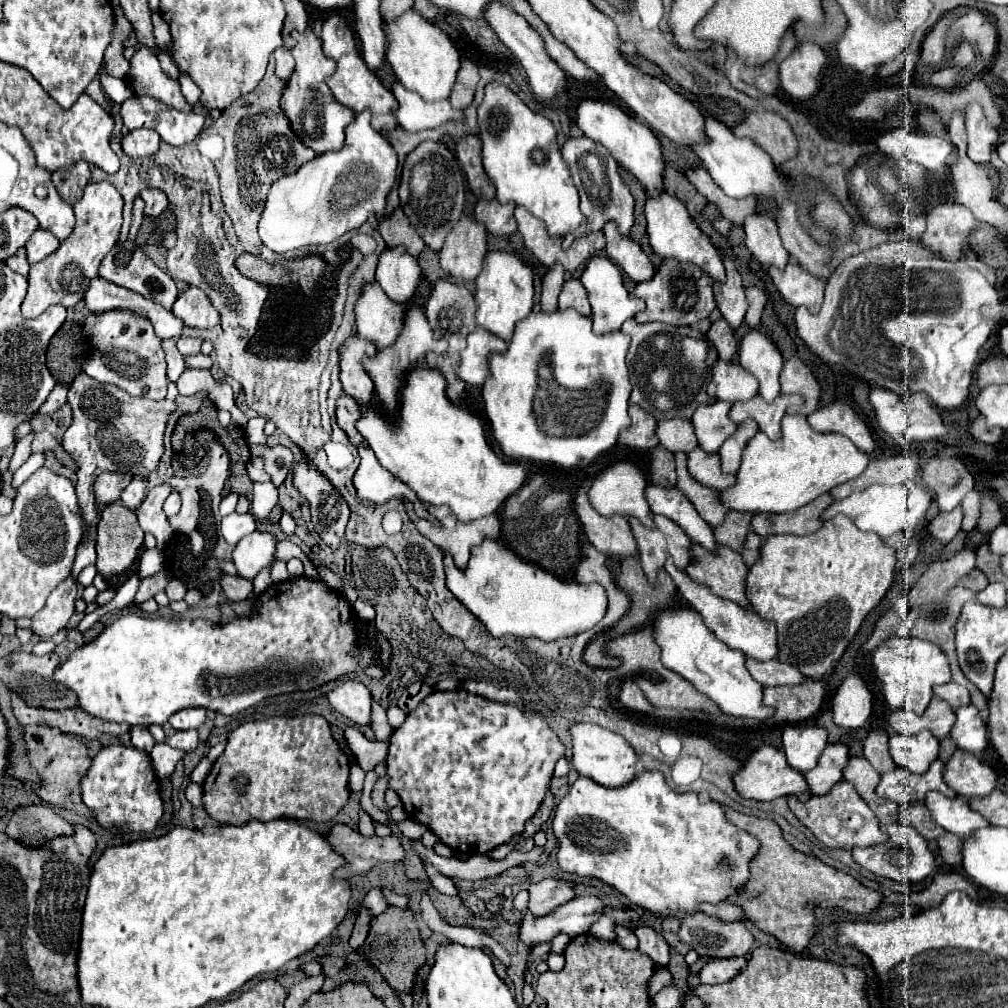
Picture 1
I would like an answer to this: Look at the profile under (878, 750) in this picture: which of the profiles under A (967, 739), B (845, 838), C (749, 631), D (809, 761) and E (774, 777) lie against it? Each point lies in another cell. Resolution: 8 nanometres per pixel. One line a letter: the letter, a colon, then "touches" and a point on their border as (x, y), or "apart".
A: apart
B: apart
C: apart
D: apart
E: apart

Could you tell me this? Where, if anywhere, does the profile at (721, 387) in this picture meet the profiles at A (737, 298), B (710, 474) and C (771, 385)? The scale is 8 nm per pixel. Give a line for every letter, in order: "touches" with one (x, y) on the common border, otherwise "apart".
A: apart
B: apart
C: touches (749, 373)

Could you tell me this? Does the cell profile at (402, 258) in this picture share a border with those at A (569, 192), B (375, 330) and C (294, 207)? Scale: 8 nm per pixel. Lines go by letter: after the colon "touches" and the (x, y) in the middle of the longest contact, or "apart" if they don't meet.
A: apart
B: touches (387, 295)
C: apart

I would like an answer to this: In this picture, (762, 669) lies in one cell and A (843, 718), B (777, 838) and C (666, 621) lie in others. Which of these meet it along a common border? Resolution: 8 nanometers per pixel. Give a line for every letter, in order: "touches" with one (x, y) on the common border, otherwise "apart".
A: apart
B: apart
C: touches (752, 675)

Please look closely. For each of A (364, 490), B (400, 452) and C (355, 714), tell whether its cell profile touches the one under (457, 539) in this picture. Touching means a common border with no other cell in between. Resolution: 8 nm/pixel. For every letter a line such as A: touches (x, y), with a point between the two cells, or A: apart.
A: touches (426, 518)
B: touches (457, 517)
C: apart

